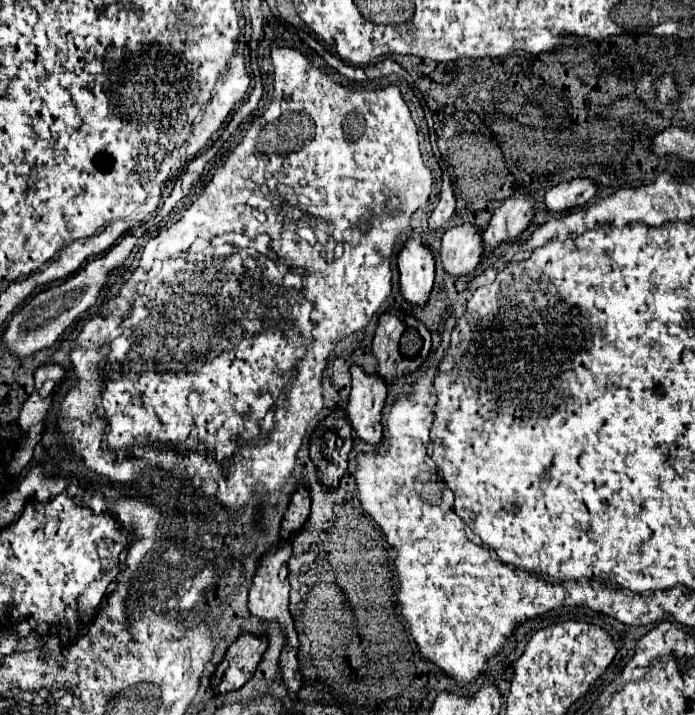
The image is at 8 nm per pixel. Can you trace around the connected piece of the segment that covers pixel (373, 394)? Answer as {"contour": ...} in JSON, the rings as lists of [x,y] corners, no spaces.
{"contour":[[[351,366],[353,388],[347,414],[355,434],[367,444],[381,444],[381,410],[387,396],[385,380],[375,372],[369,374],[361,366]]]}

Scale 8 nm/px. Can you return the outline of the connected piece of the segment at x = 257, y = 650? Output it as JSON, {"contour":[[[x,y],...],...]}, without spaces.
{"contour":[[[243,632],[237,638],[237,642],[229,646],[225,660],[219,664],[211,680],[211,684],[217,684],[215,692],[221,694],[241,688],[255,674],[255,668],[261,662],[265,650],[267,650],[267,638]]]}

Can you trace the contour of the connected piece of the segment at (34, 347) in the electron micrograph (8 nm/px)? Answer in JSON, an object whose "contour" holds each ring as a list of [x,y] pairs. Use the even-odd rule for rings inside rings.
{"contour":[[[141,230],[133,232],[133,234],[127,234],[123,236],[111,250],[107,250],[105,256],[101,258],[95,258],[91,262],[85,264],[85,268],[81,268],[77,274],[73,274],[69,280],[61,282],[61,286],[53,286],[53,288],[47,288],[47,290],[41,290],[37,292],[33,298],[29,298],[11,318],[7,330],[3,332],[3,342],[5,346],[17,356],[17,358],[27,358],[31,354],[35,354],[37,350],[41,348],[47,348],[51,346],[59,336],[61,332],[71,326],[75,322],[75,318],[79,314],[83,314],[85,310],[89,310],[97,298],[99,298],[99,292],[101,288],[107,284],[107,276],[109,272],[113,272],[115,268],[119,268],[127,256],[131,254],[137,238],[141,236]]]}

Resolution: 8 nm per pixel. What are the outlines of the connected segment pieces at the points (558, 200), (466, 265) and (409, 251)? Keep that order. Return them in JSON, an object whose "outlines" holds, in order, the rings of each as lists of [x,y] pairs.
{"outlines":[[[[573,178],[551,188],[545,196],[547,210],[571,210],[577,206],[587,204],[597,194],[597,182],[589,178]]],[[[463,222],[451,226],[443,234],[441,242],[441,262],[445,272],[453,276],[463,276],[473,272],[483,254],[481,228],[473,222]]],[[[407,238],[397,254],[401,294],[409,304],[425,304],[433,288],[435,258],[421,238]]]]}

